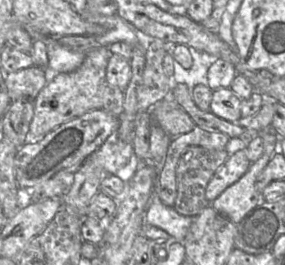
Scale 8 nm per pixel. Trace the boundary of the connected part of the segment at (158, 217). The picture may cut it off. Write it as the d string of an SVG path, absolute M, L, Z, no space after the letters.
M155 191L149 199L144 214L144 223L164 230L179 241L185 238L194 220L195 216L180 215L173 206L164 205Z

